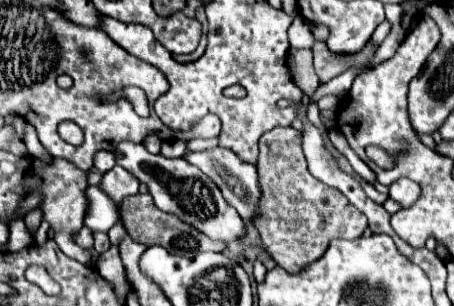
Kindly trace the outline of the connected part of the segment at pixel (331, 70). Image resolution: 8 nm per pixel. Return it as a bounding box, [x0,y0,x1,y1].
[314,42,374,82]

